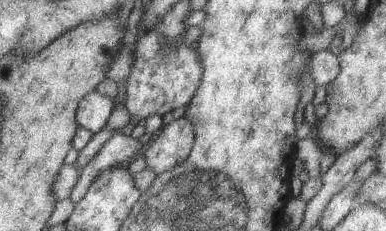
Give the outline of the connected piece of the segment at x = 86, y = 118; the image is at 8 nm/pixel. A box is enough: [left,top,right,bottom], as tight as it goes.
[76,90,114,134]

